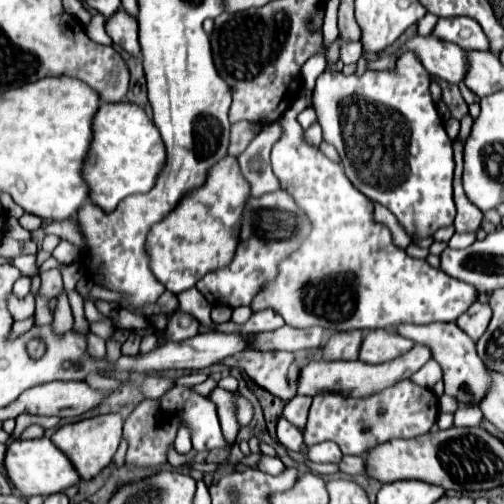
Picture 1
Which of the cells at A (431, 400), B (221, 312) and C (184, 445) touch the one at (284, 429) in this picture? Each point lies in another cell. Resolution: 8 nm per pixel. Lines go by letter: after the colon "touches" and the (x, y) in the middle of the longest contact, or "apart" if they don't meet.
A: touches (303, 439)
B: apart
C: apart

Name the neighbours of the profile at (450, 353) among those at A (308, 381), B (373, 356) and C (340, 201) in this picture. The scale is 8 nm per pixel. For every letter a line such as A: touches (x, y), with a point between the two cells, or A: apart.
A: touches (426, 347)
B: touches (404, 336)
C: touches (424, 324)

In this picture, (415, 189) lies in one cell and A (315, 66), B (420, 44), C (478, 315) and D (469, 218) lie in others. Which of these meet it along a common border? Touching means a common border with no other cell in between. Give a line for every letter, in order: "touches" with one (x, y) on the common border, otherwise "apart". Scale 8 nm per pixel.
A: touches (317, 78)
B: touches (418, 59)
C: apart
D: touches (452, 185)

